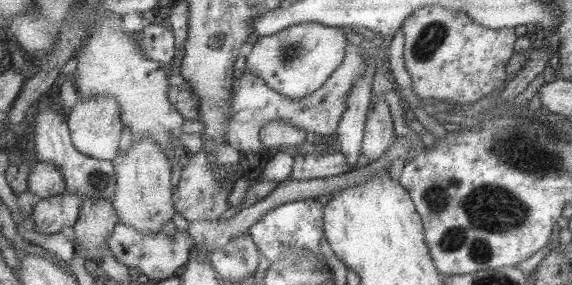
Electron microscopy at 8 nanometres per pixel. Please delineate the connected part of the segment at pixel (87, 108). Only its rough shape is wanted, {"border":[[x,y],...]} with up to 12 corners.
{"border":[[113,96],[77,99],[68,130],[79,153],[113,161],[121,137]]}

